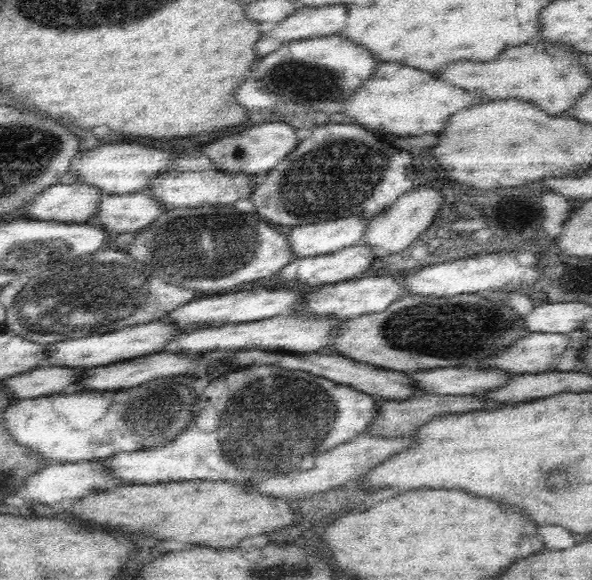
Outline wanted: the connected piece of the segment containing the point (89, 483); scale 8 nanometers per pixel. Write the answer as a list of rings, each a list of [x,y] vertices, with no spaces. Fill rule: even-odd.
[[[99,460],[82,461],[79,463],[52,463],[49,467],[43,467],[35,475],[31,475],[25,485],[19,489],[17,497],[21,497],[27,504],[45,503],[45,505],[55,505],[61,501],[73,503],[79,501],[91,493],[101,491],[113,491],[121,486],[119,478],[115,478],[111,472],[105,470],[105,466]]]

